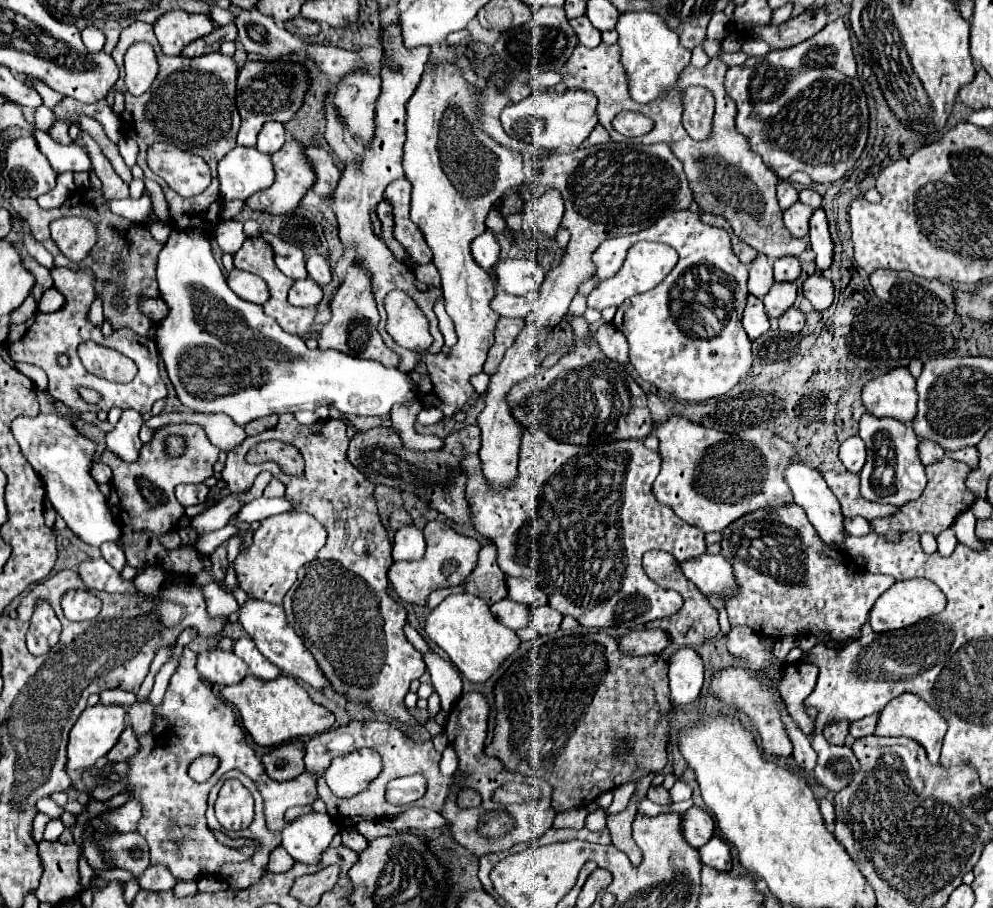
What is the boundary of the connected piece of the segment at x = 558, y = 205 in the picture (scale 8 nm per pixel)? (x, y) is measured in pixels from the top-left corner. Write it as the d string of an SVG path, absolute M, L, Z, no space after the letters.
M546 189L546 193L538 199L538 229L554 237L562 221L562 215L564 215L564 199L560 191Z

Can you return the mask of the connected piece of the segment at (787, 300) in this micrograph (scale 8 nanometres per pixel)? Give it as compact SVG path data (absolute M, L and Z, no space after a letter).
M776 281L772 285L772 289L762 297L766 313L770 319L780 317L780 313L784 313L788 307L794 305L796 301L796 285L788 283L788 281Z

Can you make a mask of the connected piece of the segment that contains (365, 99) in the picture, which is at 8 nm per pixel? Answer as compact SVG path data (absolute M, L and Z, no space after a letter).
M352 73L338 83L334 95L334 109L346 125L348 135L360 139L364 147L374 137L374 103L380 95L380 77L366 73Z

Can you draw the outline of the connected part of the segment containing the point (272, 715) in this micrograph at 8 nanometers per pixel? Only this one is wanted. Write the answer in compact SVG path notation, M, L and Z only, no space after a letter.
M248 675L240 683L224 687L222 697L232 707L238 709L244 729L252 735L252 739L258 745L264 745L264 747L280 745L284 741L290 741L302 735L316 735L316 733L328 731L334 723L334 715L322 705L314 703L308 691L294 677L288 677L288 675L280 675L278 679L272 679L272 681L262 681L258 677Z

